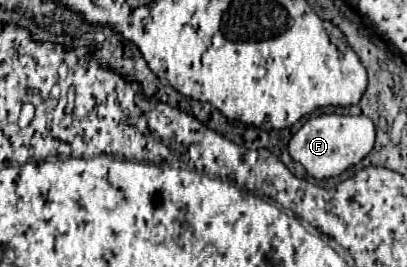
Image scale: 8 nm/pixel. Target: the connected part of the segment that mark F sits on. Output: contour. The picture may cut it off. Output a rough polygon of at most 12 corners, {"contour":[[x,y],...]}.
{"contour":[[362,115],[310,117],[290,139],[314,179],[344,173],[374,147]]}

